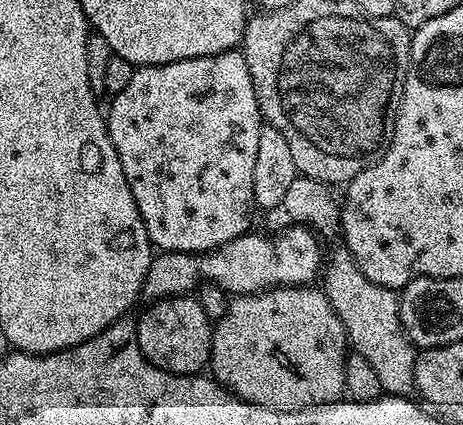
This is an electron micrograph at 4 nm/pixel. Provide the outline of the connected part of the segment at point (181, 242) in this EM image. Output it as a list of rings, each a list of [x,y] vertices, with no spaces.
[[[233,48],[221,54],[178,60],[165,66],[139,67],[134,76],[130,76],[130,84],[126,84],[122,92],[111,95],[110,101],[112,107],[106,110],[108,135],[118,152],[118,160],[122,160],[122,172],[126,172],[126,184],[130,184],[130,192],[134,192],[134,204],[138,204],[138,212],[146,224],[148,239],[157,251],[203,254],[240,237],[249,229],[248,221],[252,218],[252,210],[254,211],[254,156],[258,152],[262,115],[254,92],[254,80],[250,80],[250,68],[246,68],[246,60],[239,49]]]

